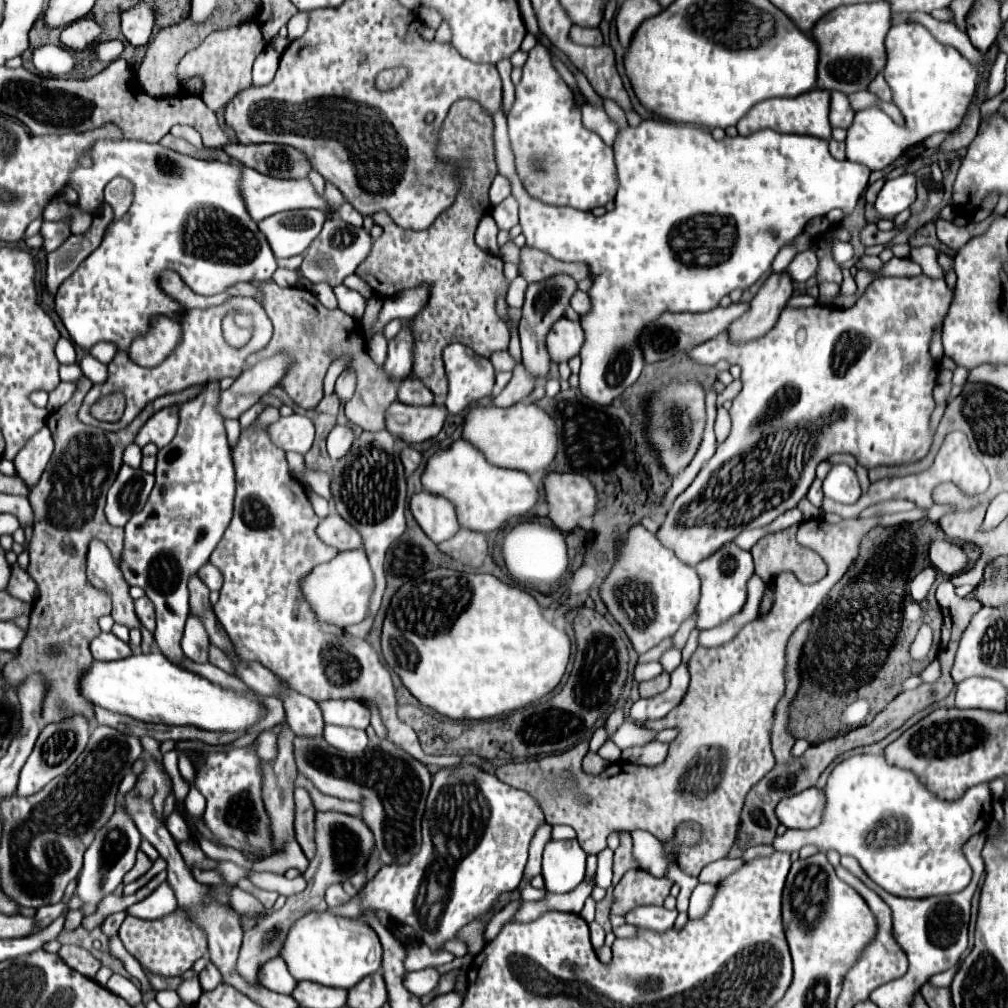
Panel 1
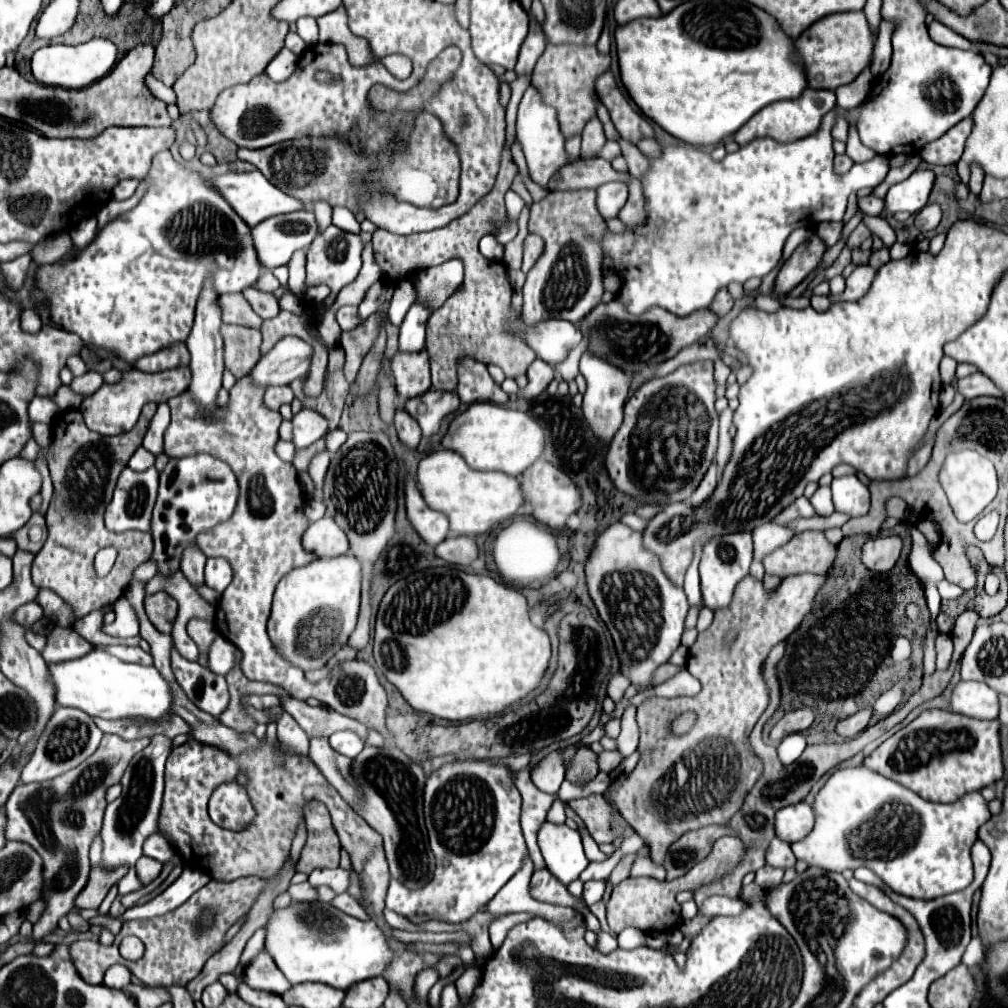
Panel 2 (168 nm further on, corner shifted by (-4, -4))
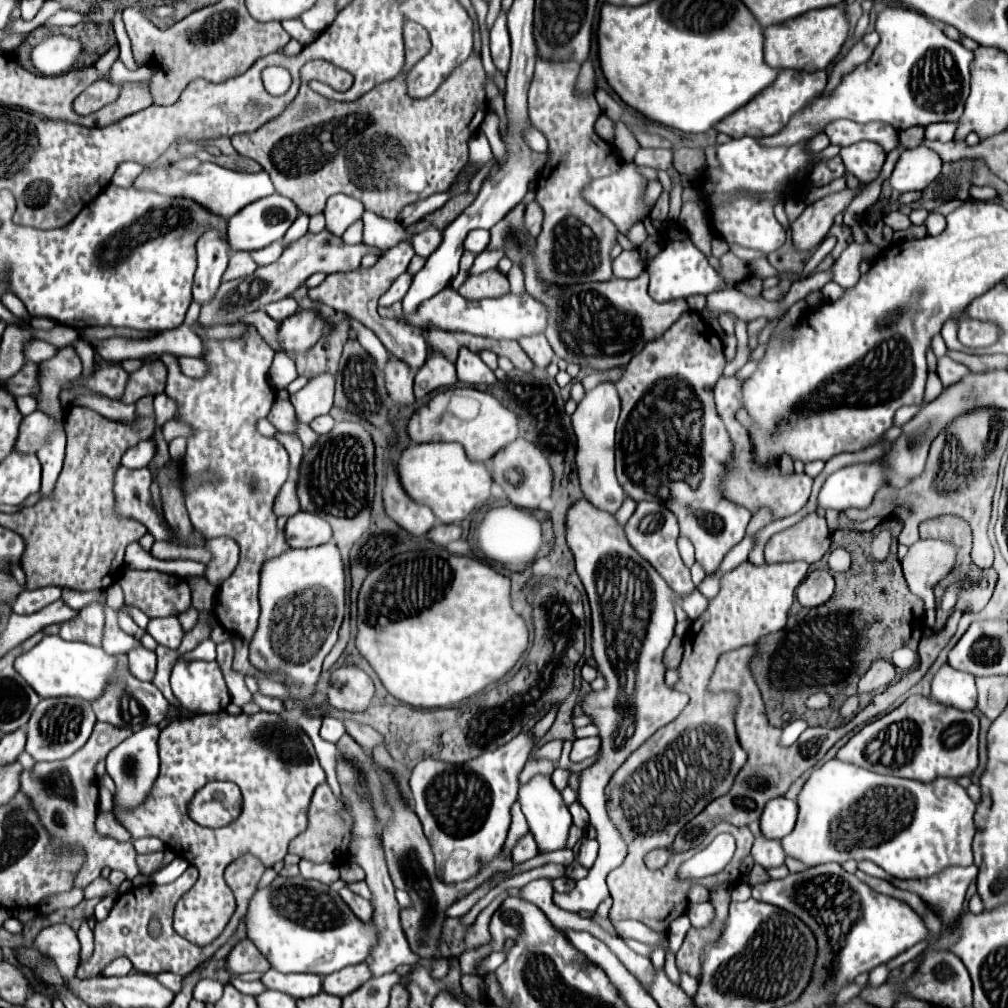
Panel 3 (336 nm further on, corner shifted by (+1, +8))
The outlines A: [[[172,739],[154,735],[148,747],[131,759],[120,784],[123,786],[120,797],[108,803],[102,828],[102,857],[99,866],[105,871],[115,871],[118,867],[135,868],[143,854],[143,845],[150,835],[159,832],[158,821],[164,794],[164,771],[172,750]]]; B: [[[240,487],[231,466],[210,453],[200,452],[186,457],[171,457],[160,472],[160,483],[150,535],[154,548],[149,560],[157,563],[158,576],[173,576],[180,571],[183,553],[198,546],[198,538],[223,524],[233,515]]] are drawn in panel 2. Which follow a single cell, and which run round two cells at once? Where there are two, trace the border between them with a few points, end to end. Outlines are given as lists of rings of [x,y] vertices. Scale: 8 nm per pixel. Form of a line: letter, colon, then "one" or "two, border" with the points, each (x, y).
A: one
B: one

